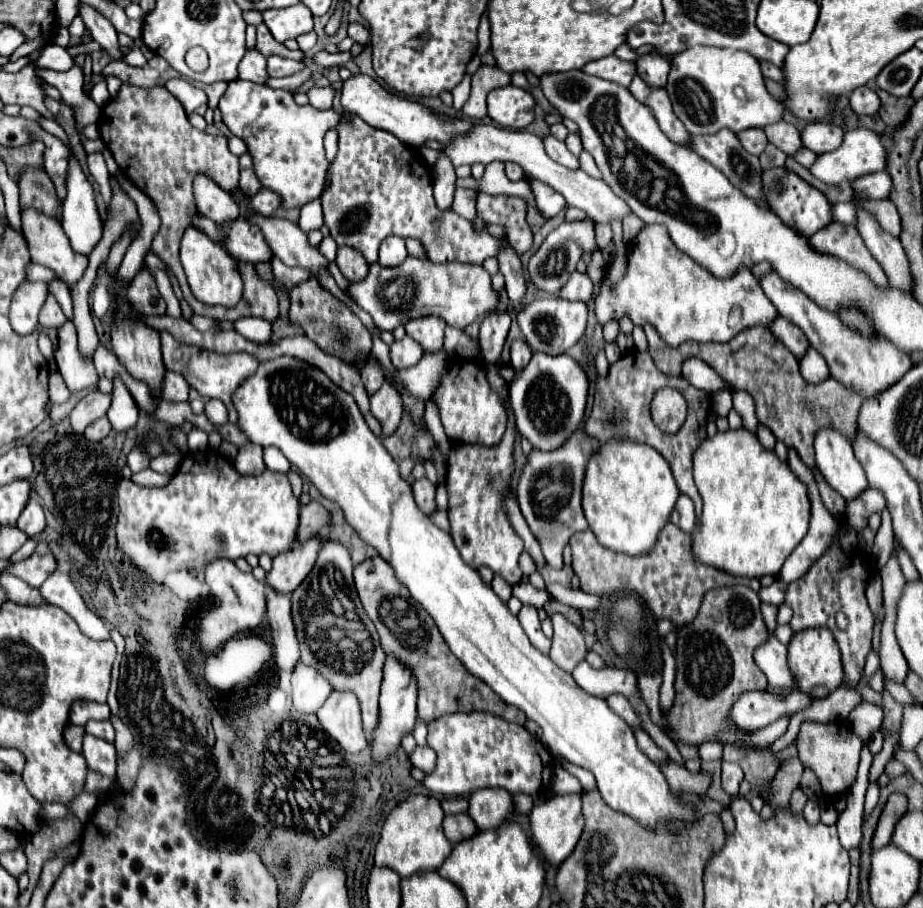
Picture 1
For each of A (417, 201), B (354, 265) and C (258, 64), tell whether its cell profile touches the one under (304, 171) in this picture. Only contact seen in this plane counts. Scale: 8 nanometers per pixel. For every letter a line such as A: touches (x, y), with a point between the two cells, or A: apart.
A: touches (326, 181)
B: apart
C: touches (251, 81)

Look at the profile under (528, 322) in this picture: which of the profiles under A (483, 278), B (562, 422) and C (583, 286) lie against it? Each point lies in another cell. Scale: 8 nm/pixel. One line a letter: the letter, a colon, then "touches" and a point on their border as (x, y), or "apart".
A: apart
B: touches (549, 353)
C: touches (571, 300)

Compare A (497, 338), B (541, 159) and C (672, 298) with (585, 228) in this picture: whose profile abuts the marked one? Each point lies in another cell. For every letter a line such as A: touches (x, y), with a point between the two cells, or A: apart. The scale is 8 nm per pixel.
A: apart
B: touches (591, 218)
C: apart

